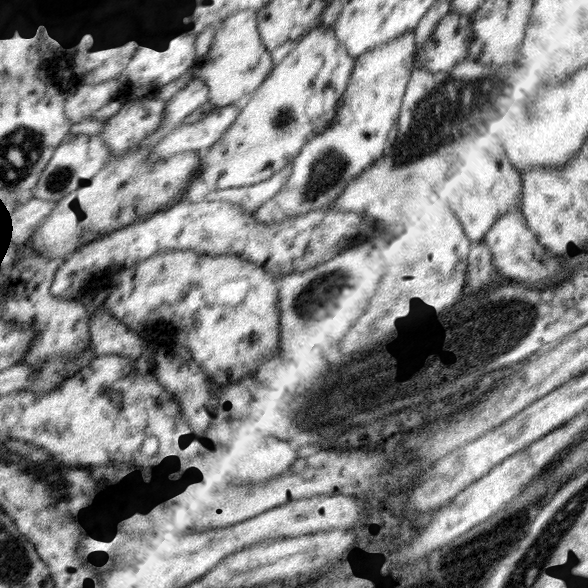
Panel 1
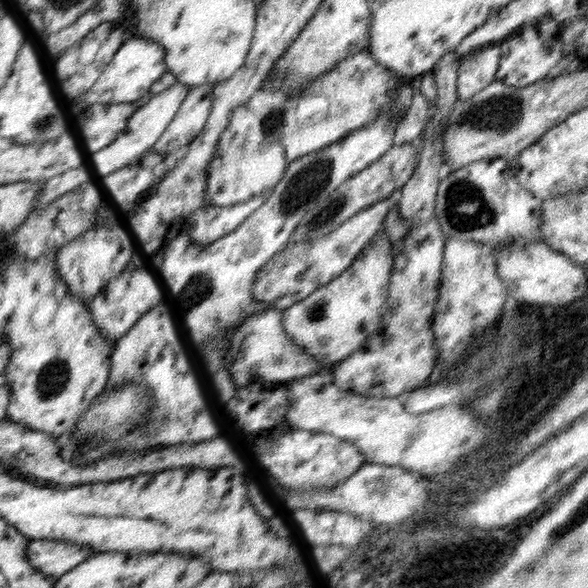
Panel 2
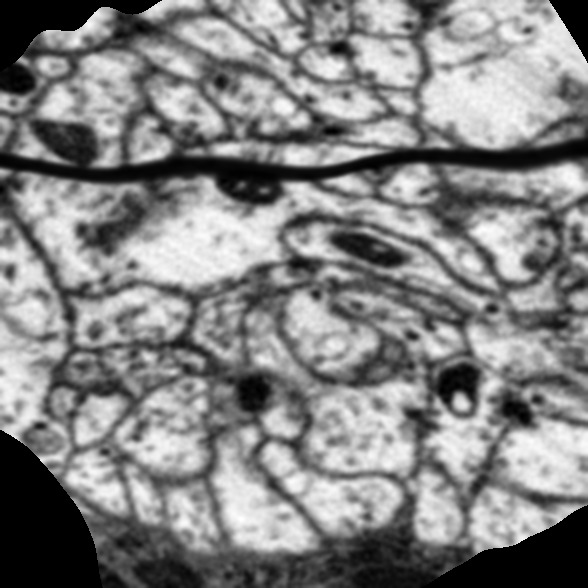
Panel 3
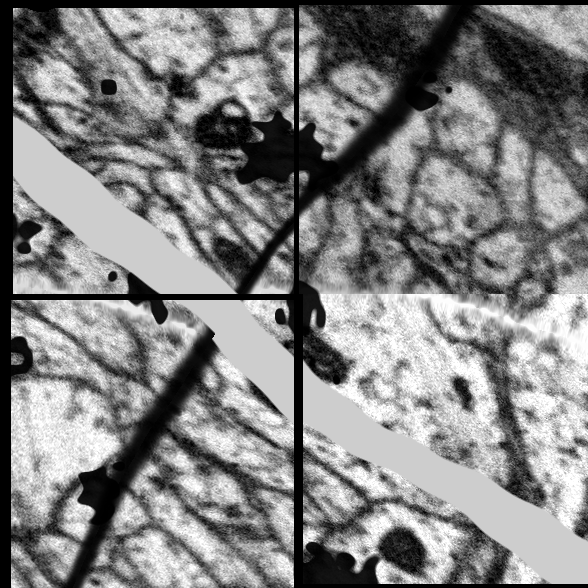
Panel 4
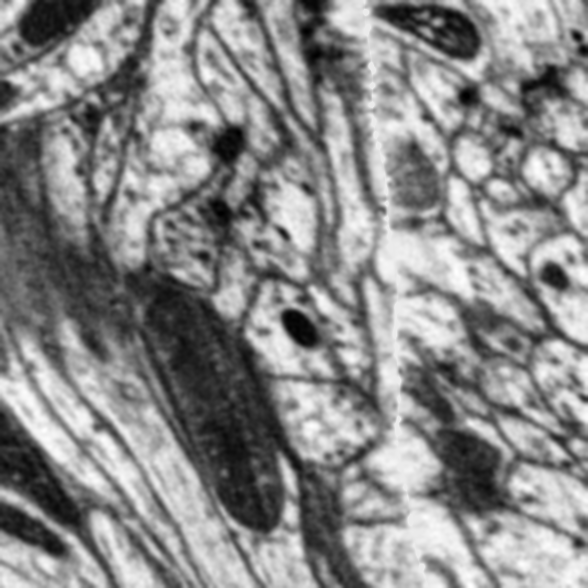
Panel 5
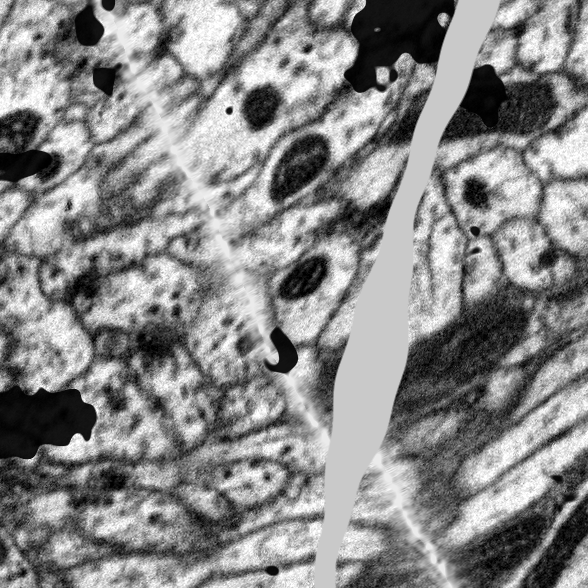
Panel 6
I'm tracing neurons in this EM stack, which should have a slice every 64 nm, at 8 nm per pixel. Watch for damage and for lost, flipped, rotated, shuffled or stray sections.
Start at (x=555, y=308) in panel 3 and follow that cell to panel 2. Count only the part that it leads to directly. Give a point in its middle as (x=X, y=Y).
(x=412, y=128)

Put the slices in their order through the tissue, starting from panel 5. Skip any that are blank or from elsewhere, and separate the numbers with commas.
5, 1, 6, 2, 4, 3

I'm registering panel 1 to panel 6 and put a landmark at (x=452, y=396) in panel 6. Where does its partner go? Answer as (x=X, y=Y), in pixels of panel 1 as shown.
(x=428, y=393)

